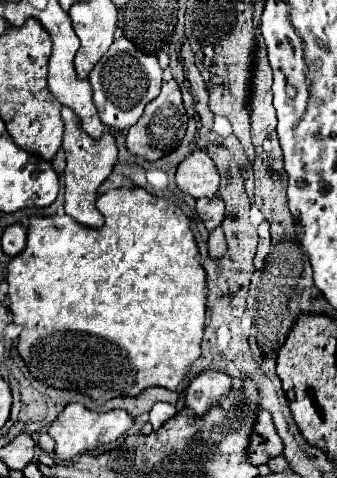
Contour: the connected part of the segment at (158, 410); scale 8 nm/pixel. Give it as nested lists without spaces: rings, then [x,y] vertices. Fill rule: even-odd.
[[[159,402],[159,404],[155,404],[153,408],[151,408],[151,418],[149,418],[149,422],[151,422],[151,426],[153,426],[153,430],[157,432],[167,420],[171,420],[175,414],[177,414],[177,408],[175,406],[171,406],[171,404],[163,404],[163,402]]]

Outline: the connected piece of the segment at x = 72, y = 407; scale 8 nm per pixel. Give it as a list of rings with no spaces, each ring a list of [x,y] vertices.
[[[73,402],[63,408],[63,412],[55,418],[55,422],[49,426],[49,436],[55,440],[55,456],[59,460],[71,460],[75,456],[93,452],[97,448],[107,446],[109,450],[119,448],[123,444],[123,438],[133,428],[133,416],[125,410],[109,410],[105,414],[97,414],[87,410],[83,404]]]

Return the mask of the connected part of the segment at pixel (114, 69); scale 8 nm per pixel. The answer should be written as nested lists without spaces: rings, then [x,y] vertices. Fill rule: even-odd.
[[[127,38],[115,40],[89,74],[89,82],[93,86],[93,104],[101,122],[117,128],[119,132],[125,132],[137,124],[145,104],[157,98],[161,90],[161,72],[163,70],[159,68],[155,56],[139,52]]]

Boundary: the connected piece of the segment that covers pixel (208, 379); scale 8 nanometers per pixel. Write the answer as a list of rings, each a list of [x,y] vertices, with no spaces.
[[[205,370],[197,374],[195,380],[189,384],[183,408],[191,410],[193,416],[203,418],[207,410],[217,408],[221,404],[227,390],[231,390],[231,378],[227,374]]]

